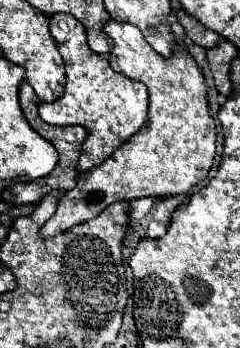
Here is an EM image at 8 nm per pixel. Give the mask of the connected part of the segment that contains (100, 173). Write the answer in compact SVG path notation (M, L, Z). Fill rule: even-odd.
M107 20L107 24L103 26L103 32L113 40L113 48L109 52L109 64L113 66L113 70L131 80L139 80L147 86L149 118L143 124L143 128L139 128L125 144L121 144L101 166L79 174L77 186L61 198L55 216L51 216L51 220L47 220L47 224L41 228L39 234L43 238L57 236L59 232L69 230L71 226L83 224L83 222L99 216L101 210L105 210L109 204L113 204L117 200L137 200L137 198L145 198L145 196L167 198L167 196L183 194L207 178L213 158L215 158L215 122L213 122L213 118L209 114L209 106L207 106L207 84L205 84L203 72L197 66L195 58L181 48L180 53L176 51L173 52L171 58L163 58L151 46L147 46L147 42L145 42L143 34L137 30L137 26L127 24L127 22Z

